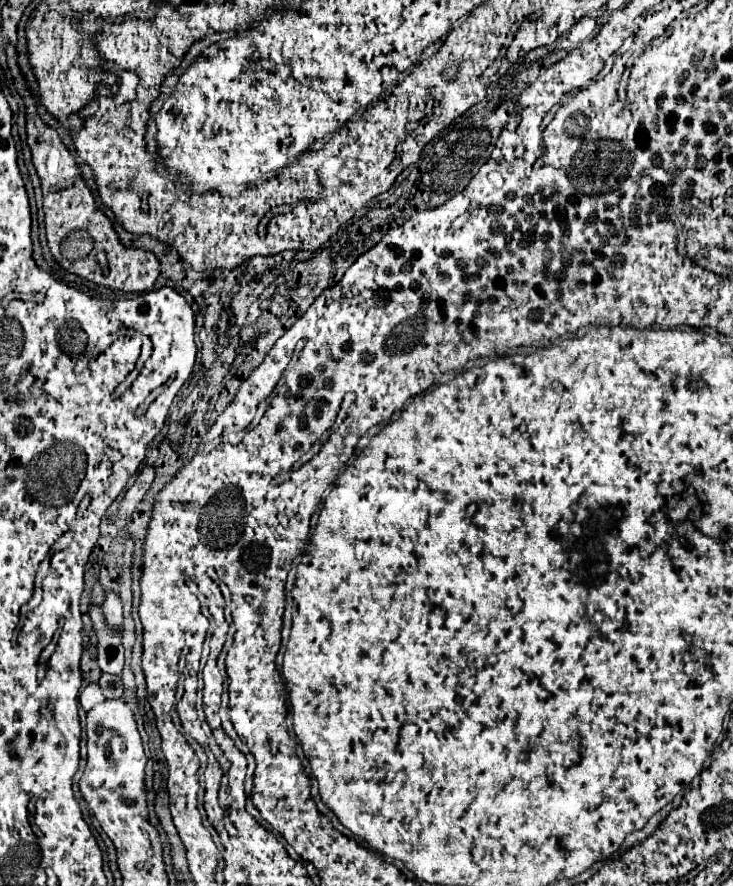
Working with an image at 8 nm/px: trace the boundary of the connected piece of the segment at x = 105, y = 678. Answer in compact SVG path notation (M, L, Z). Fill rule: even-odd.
M102 673L102 677L100 677L100 689L102 689L102 693L104 693L104 697L108 699L112 699L112 697L122 697L122 693L124 693L124 687L122 687L122 679L120 677L116 677L116 675L106 675L106 673Z

